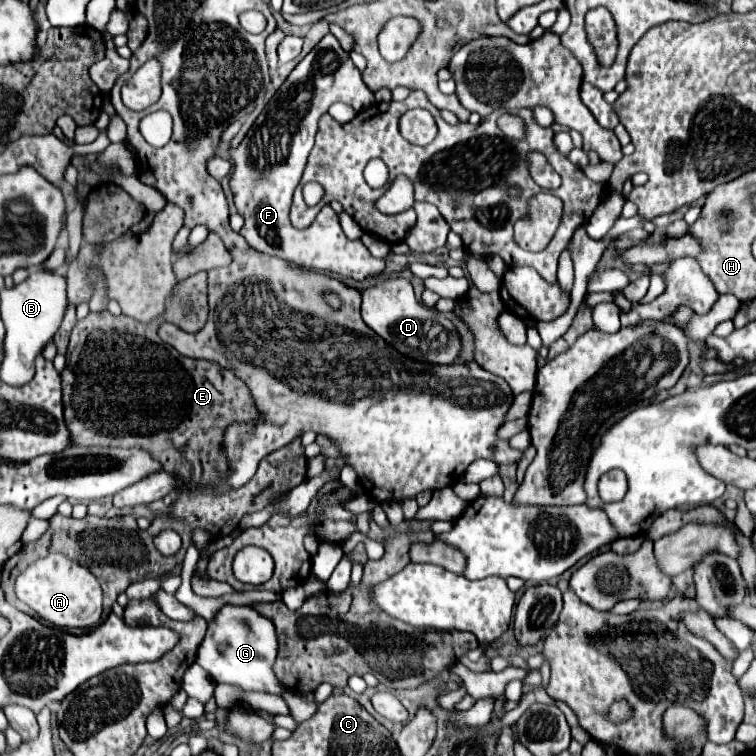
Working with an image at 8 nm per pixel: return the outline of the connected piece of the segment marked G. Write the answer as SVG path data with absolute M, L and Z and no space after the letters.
M225 604L207 628L207 634L197 650L197 664L203 666L217 684L233 684L243 692L283 694L287 688L273 672L279 640L271 620L259 616L251 606Z

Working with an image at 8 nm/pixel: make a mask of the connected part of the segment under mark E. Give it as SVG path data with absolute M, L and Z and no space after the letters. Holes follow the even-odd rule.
M199 272L199 274L191 276L191 278L187 278L185 282L181 282L181 284L177 286L177 290L173 292L173 296L167 298L167 310L165 310L165 314L163 314L161 318L149 322L149 324L141 324L141 322L137 322L137 320L133 320L133 318L127 318L127 316L111 316L107 310L101 312L101 314L89 314L85 320L77 322L77 326L75 326L73 332L71 332L69 350L67 350L67 356L65 356L65 358L67 358L67 366L65 366L63 374L61 374L61 380L63 380L63 406L65 406L65 422L67 422L67 428L69 428L71 438L75 440L77 446L119 446L119 448L137 446L137 448L149 450L149 452L163 464L163 468L169 470L169 472L173 474L173 478L177 480L177 490L179 490L181 494L179 494L179 498L175 500L175 504L203 504L203 518L221 518L221 536L229 536L229 534L233 534L235 528L239 526L241 516L243 516L245 512L251 512L251 510L253 510L253 502L255 502L255 498L257 498L261 492L267 492L267 498L271 498L271 496L277 496L277 494L281 494L281 492L287 492L287 488L295 488L297 484L301 484L301 482L305 480L305 474L307 474L307 456L305 456L305 448L303 448L303 444L301 444L301 434L299 434L295 440L291 440L291 444L287 444L287 446L283 446L283 448L271 452L271 454L259 464L259 470L255 472L255 476L253 476L247 484L243 484L241 488L235 488L235 490L227 490L227 492L223 492L223 494L217 494L217 492L215 492L215 484L223 484L223 482L227 480L227 474L229 474L229 460L227 460L225 450L223 450L223 436L225 436L227 426L231 426L233 422L255 422L255 420L261 418L261 412L259 412L259 408L255 406L255 400L253 400L251 390L247 388L247 384L243 384L243 380L239 380L231 370L221 368L219 364L215 364L215 362L211 362L211 360L185 358L185 356L181 356L173 346L165 344L165 342L159 338L159 334L157 334L157 328L159 328L159 324L163 324L163 322L171 322L171 324L175 324L177 328L181 328L181 330L185 330L185 332L199 332L199 330L203 328L203 324L207 322L207 316L209 316L209 306L207 306L207 274L205 274L205 272ZM181 298L187 298L187 300L193 302L193 308L195 308L195 310L191 312L189 318L185 318L185 316L181 314L181 310L179 310ZM221 460L227 460L227 470L219 474L219 472L213 470L213 464L221 464Z

